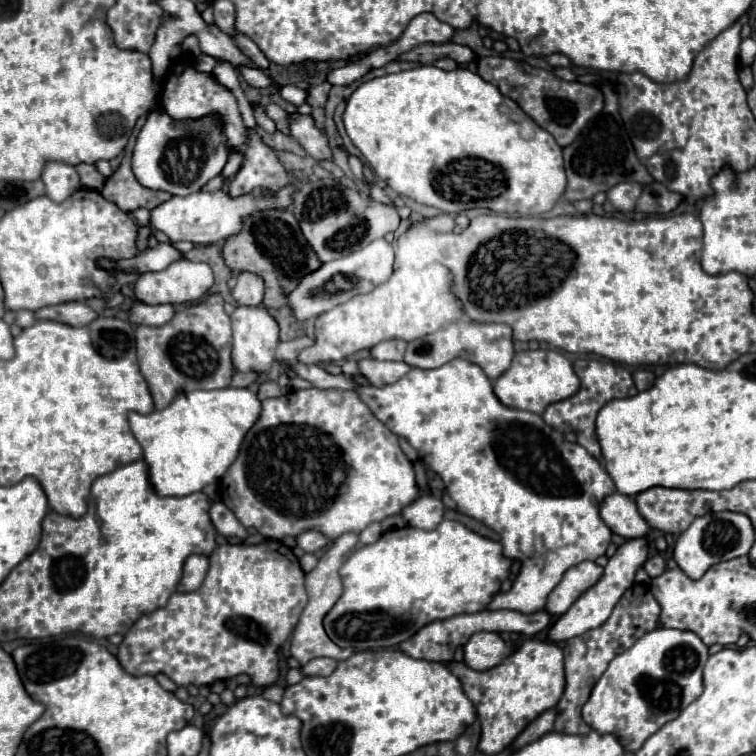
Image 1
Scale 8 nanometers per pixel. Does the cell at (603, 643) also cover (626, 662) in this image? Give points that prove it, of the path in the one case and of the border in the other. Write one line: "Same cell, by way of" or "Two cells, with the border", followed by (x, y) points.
Two cells, with the border (587, 701), (597, 681), (607, 670), (609, 663), (618, 654), (632, 647), (637, 639), (641, 639), (645, 633), (653, 631), (659, 625)

